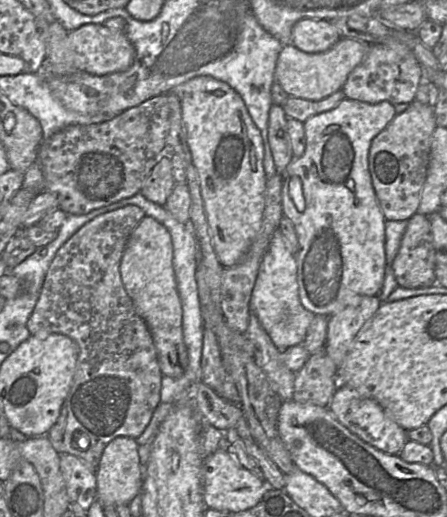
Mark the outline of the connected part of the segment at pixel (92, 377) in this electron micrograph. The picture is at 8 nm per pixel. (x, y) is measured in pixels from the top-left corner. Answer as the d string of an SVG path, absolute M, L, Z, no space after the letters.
M135 205L103 213L83 225L57 251L27 327L38 338L63 334L79 347L75 375L56 423L47 436L60 454L71 454L97 471L105 447L120 436L137 439L161 403L162 372L152 335L137 314L122 282L120 263L133 230L145 217Z

